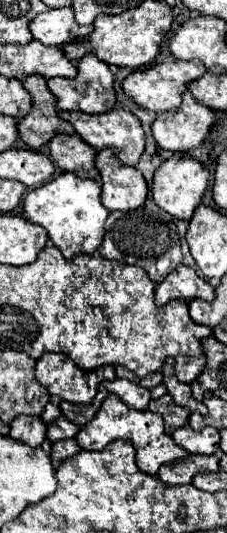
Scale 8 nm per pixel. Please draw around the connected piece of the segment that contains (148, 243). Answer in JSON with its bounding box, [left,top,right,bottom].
[99,208,183,284]

